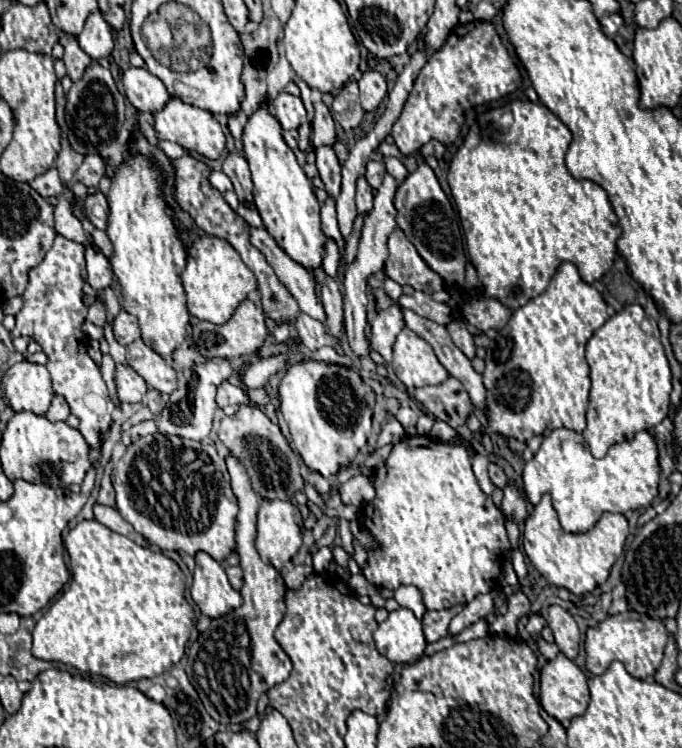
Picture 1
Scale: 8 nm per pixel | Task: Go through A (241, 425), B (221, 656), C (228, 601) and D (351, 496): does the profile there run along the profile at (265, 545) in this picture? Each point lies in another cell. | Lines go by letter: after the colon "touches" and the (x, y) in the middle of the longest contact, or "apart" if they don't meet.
A: touches (278, 499)
B: touches (255, 545)
C: apart
D: apart

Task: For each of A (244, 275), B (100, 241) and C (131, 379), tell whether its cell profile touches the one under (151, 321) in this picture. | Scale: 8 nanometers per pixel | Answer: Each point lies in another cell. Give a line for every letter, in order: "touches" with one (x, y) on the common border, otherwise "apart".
A: touches (182, 282)
B: touches (111, 243)
C: apart

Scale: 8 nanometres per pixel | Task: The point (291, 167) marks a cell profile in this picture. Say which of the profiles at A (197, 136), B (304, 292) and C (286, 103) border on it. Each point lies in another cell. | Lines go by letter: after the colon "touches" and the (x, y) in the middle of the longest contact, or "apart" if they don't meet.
A: apart
B: touches (286, 252)
C: touches (275, 117)

